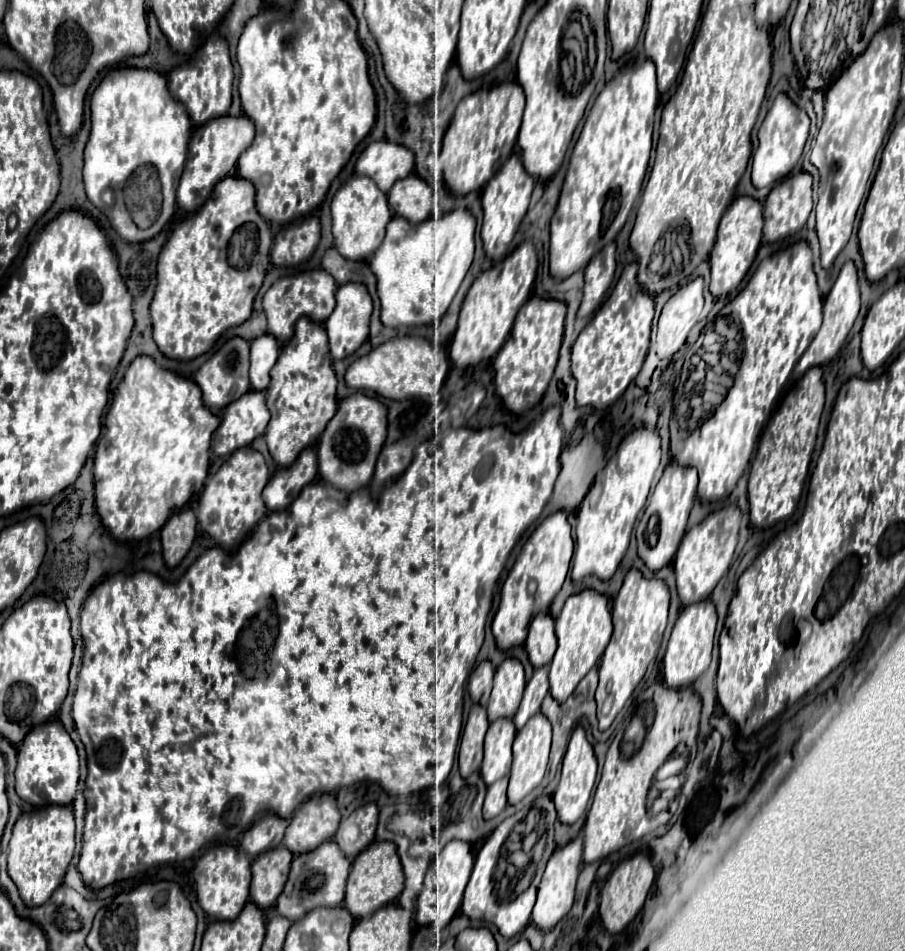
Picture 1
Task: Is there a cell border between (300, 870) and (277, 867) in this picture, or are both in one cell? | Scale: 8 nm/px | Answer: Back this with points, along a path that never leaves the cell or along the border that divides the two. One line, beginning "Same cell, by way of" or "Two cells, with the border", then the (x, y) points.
Two cells, with the border (273, 911), (277, 899), (279, 898), (279, 895), (283, 892), (284, 886), (286, 885), (288, 874), (290, 873), (291, 863), (293, 862), (294, 856)

